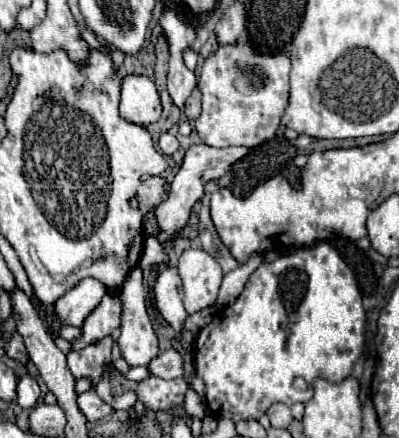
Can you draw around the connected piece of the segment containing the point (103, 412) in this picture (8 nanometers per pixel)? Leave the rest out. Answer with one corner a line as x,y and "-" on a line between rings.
88,389
82,395
78,395
78,407
86,415
88,421
98,421
98,419
102,419
102,417
106,417
106,415
112,413
112,407
108,403
104,403
96,395
94,389

